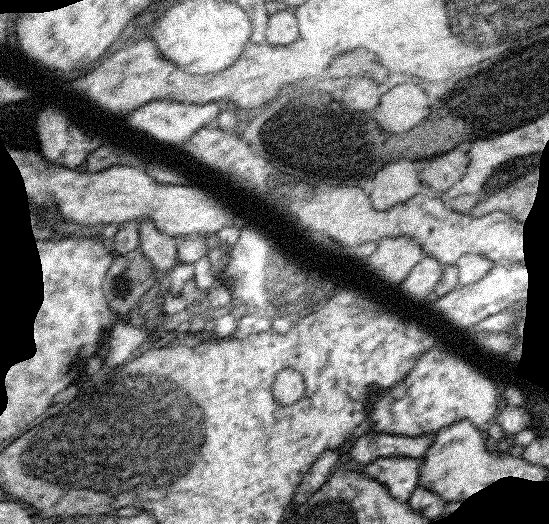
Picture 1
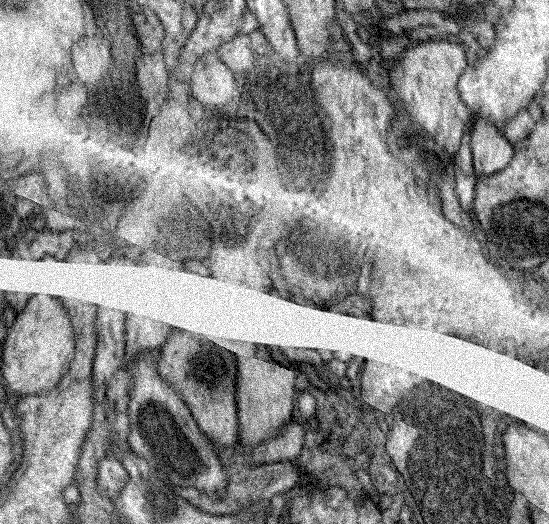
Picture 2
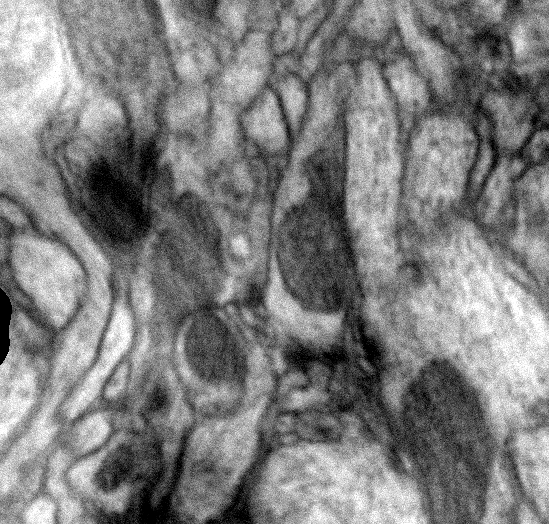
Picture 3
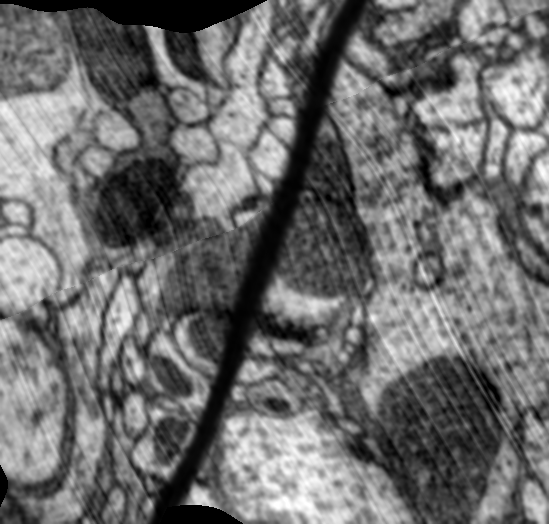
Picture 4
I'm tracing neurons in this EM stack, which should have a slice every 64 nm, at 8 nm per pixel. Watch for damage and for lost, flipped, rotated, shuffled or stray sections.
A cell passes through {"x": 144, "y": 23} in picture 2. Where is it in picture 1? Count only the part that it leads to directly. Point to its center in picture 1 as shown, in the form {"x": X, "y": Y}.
{"x": 442, "y": 172}

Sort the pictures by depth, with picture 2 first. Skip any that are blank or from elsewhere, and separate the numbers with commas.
2, 1, 4, 3

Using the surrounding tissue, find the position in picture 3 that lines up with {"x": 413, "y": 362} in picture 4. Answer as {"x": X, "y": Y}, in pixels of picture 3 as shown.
{"x": 412, "y": 369}

